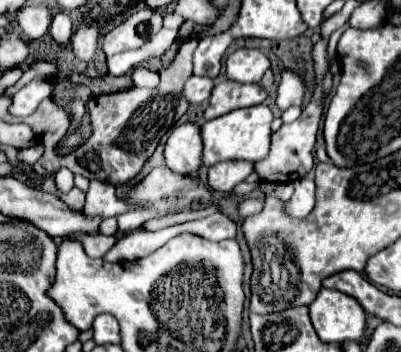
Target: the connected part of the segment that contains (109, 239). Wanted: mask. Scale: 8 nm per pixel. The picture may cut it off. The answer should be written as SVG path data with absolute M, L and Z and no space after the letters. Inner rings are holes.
M76 232L76 234L68 234L68 236L56 236L54 242L62 244L62 240L78 240L84 244L84 250L92 256L92 258L102 258L116 242L114 236L102 236L102 234L86 234L86 232Z

